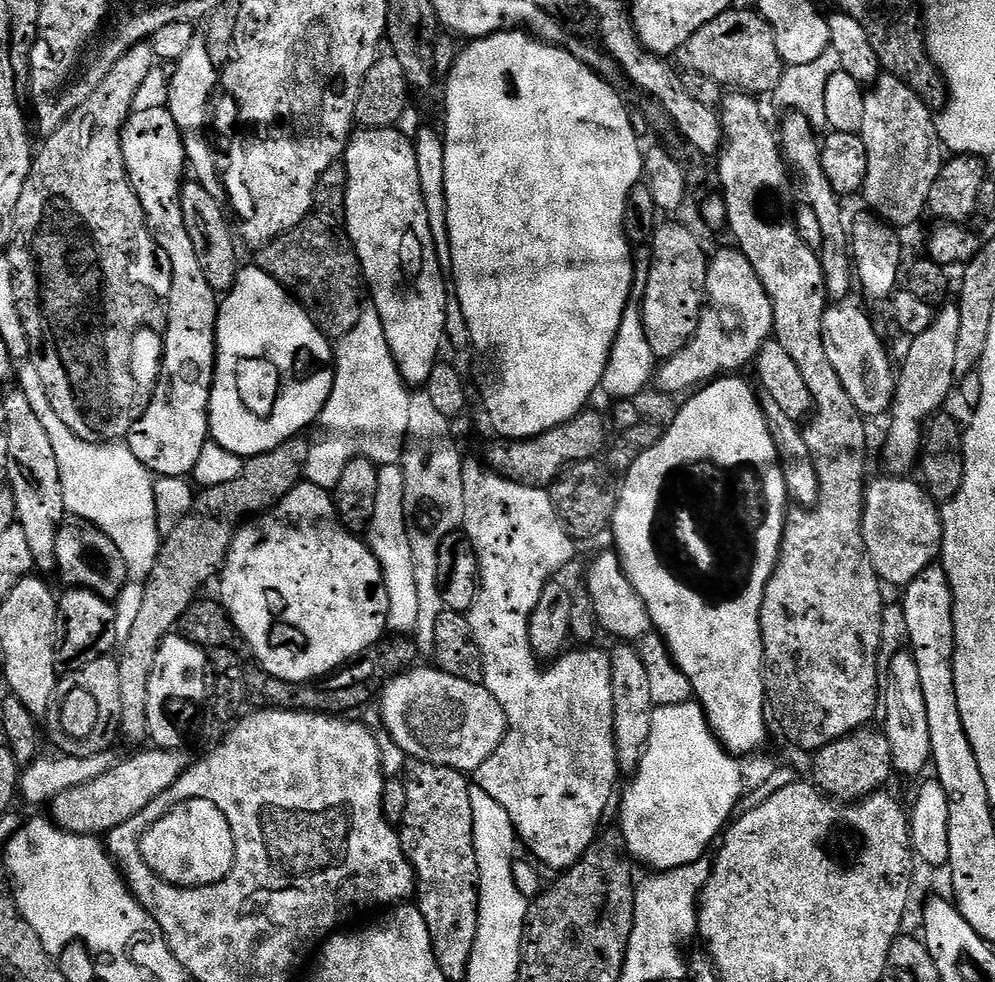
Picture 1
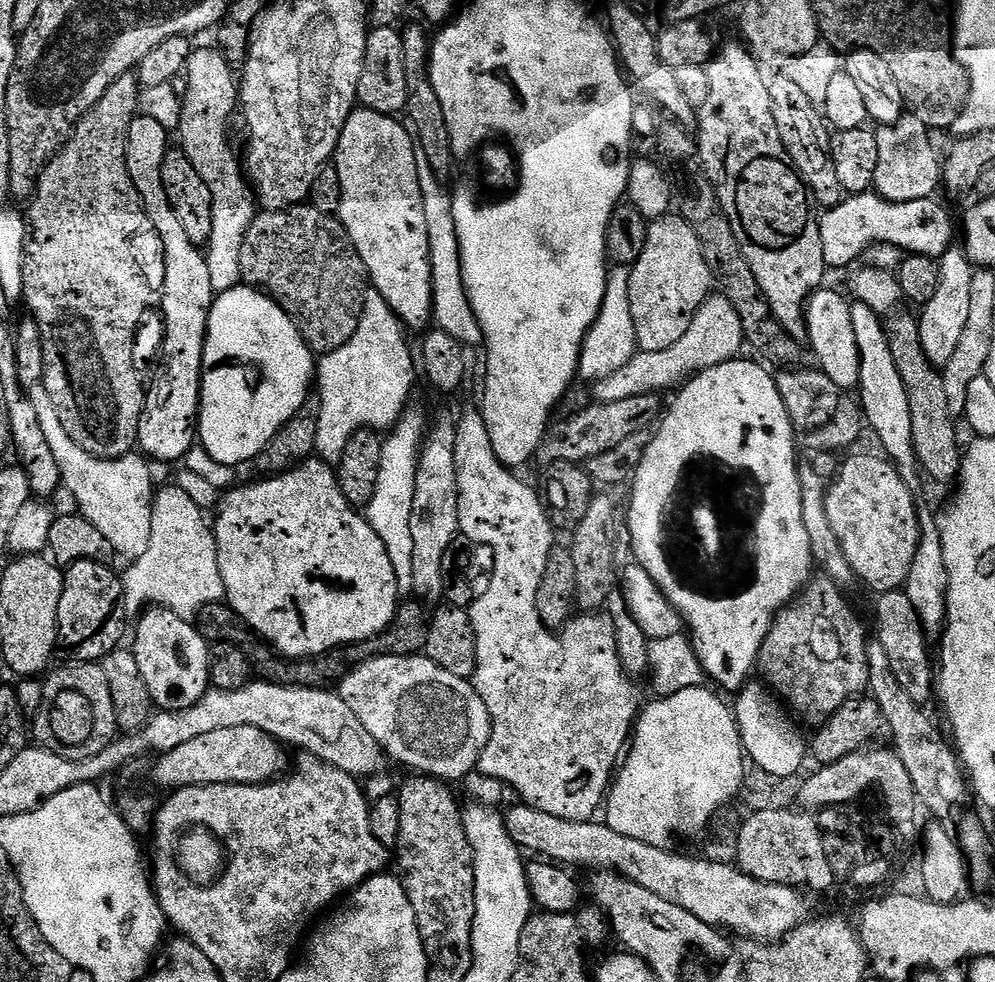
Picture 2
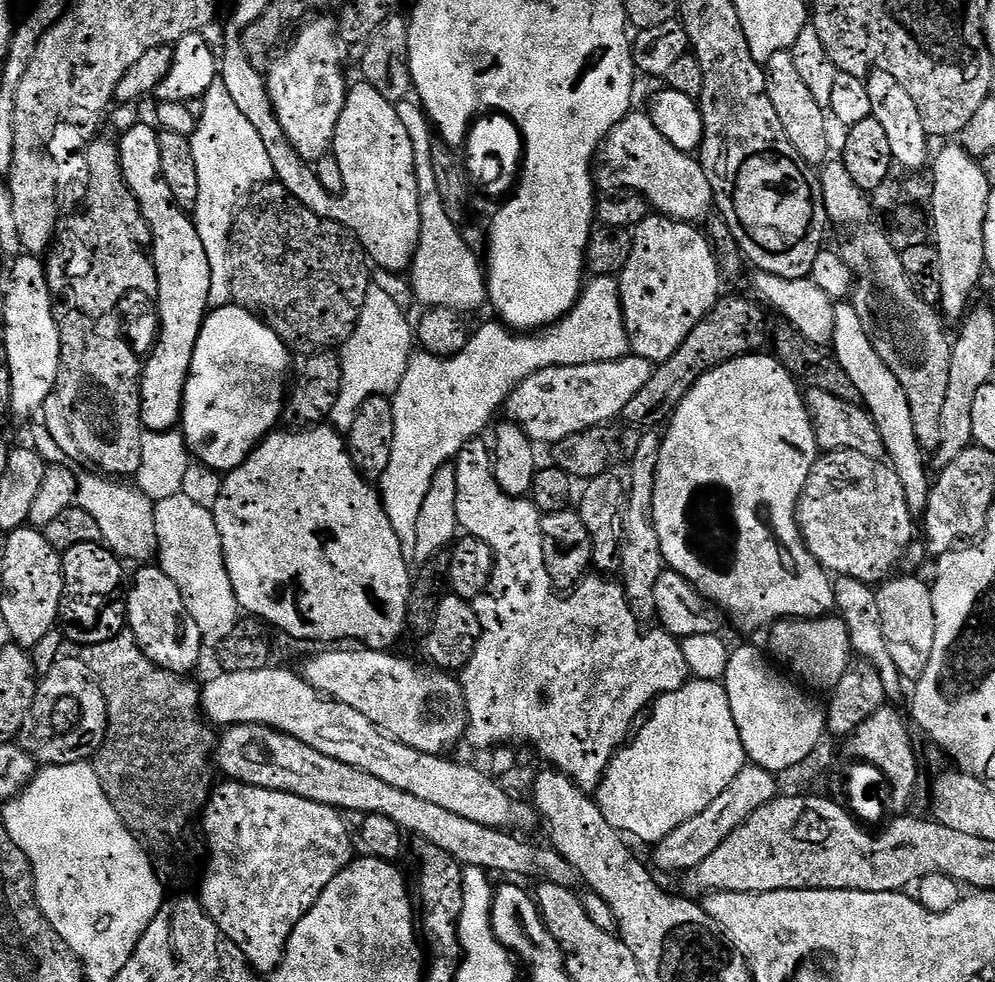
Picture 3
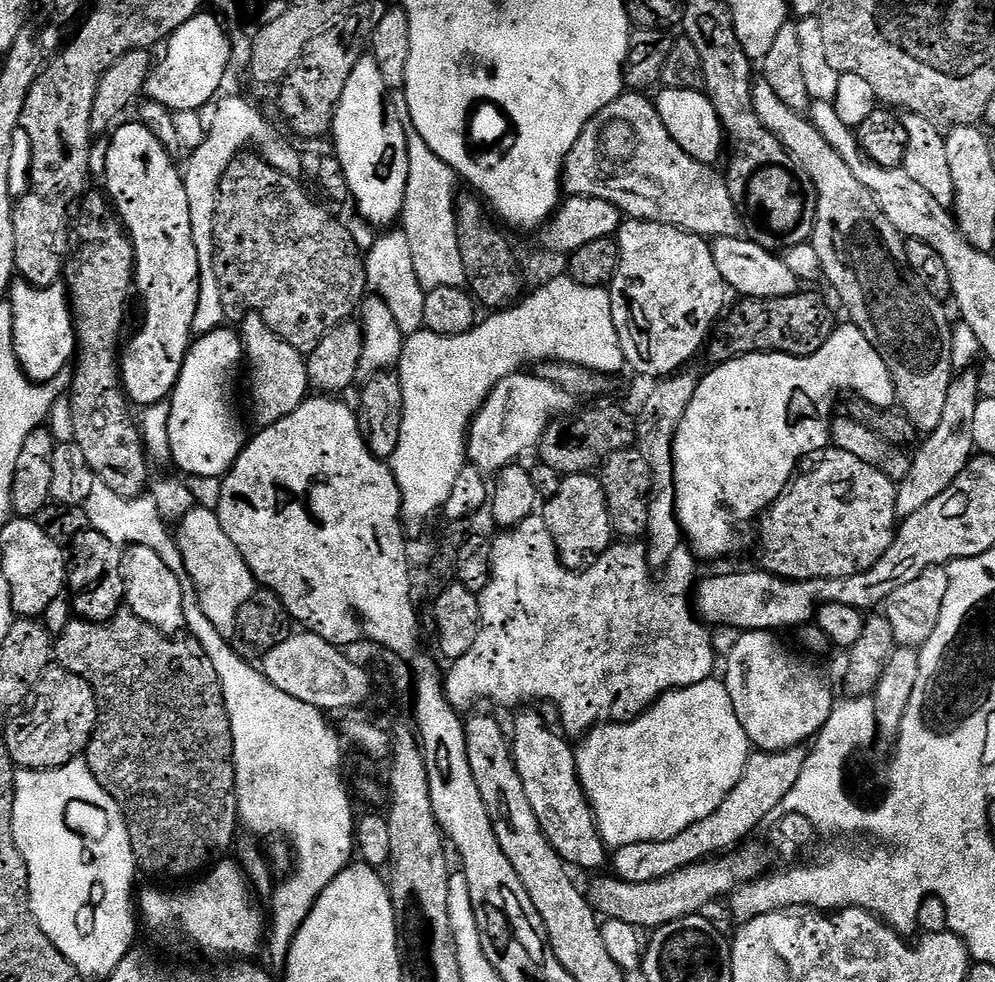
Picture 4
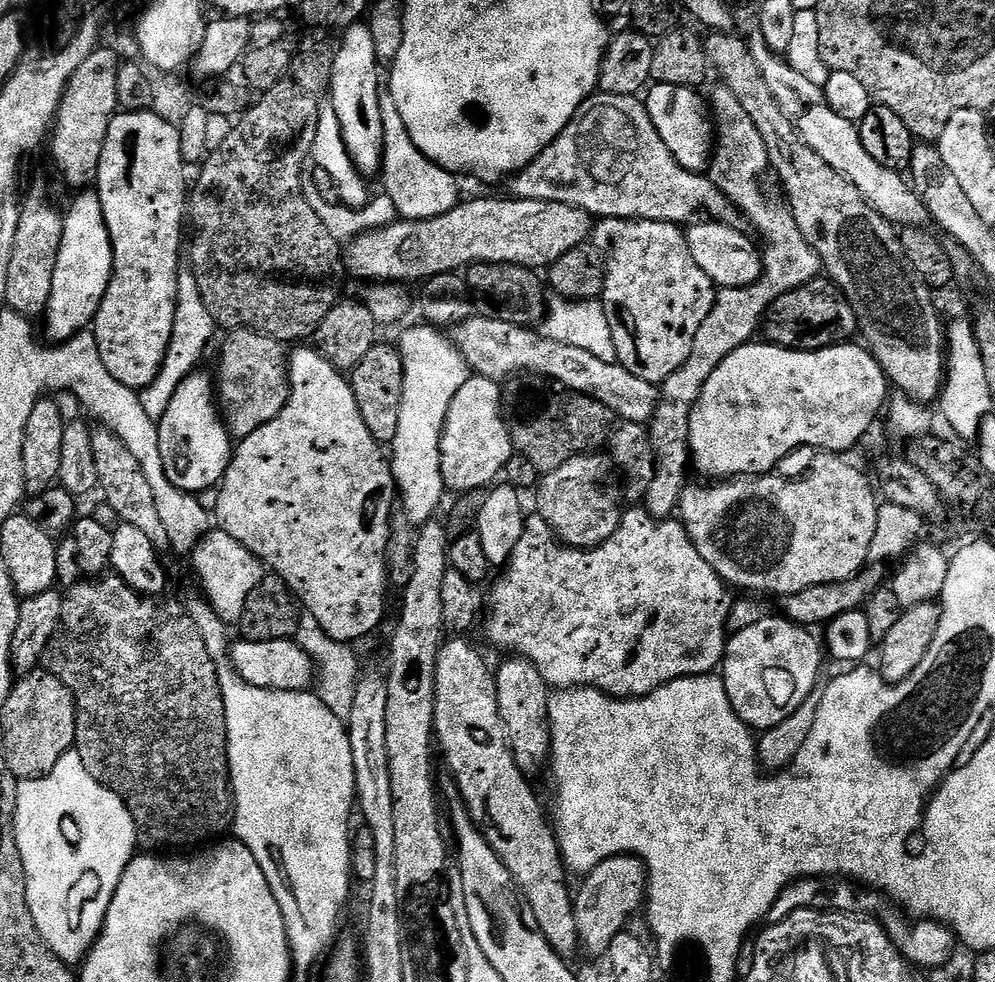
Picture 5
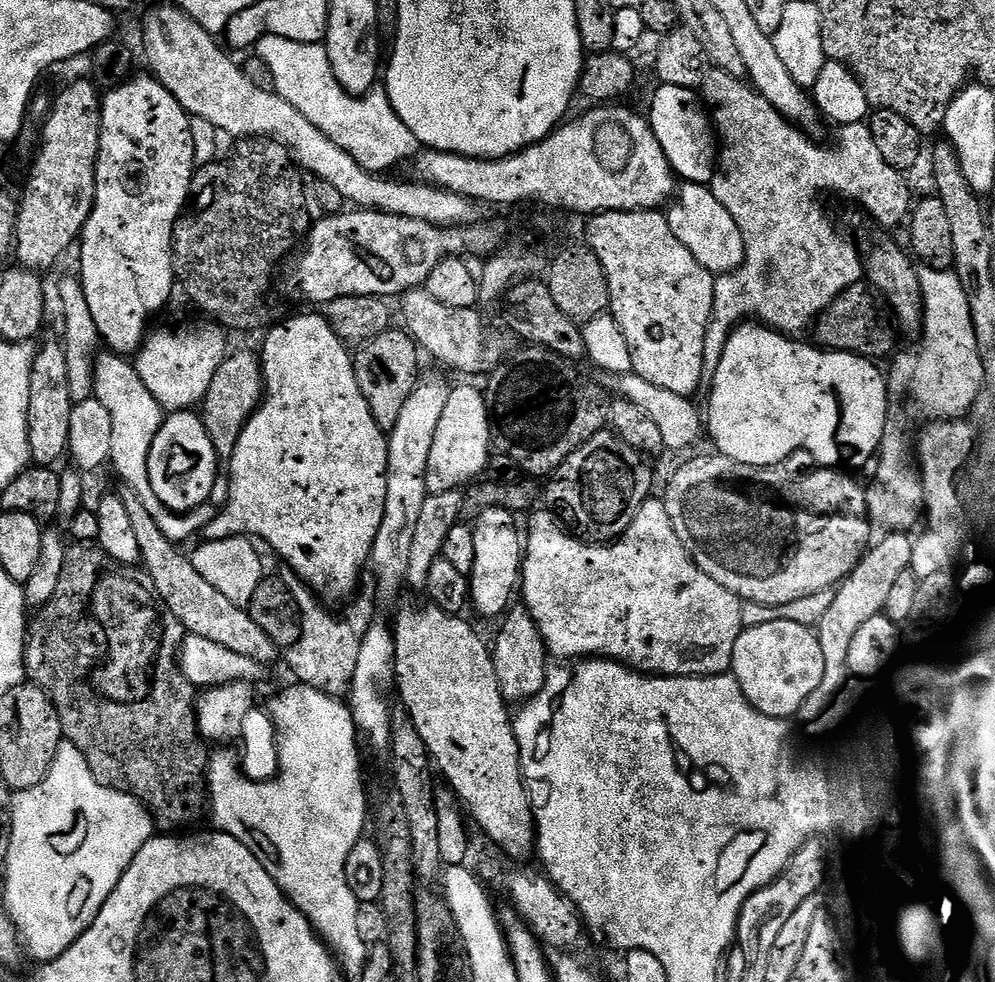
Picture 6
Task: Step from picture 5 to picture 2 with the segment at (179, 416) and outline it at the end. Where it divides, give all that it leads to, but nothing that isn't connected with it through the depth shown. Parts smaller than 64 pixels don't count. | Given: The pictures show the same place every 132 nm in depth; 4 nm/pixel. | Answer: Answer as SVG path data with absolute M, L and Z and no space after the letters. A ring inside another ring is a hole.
M237 286L231 288L229 292L219 293L212 301L212 309L208 311L208 333L204 339L204 353L202 354L202 374L200 375L200 415L198 417L198 440L199 443L214 458L214 462L241 466L247 460L255 461L263 452L265 446L298 414L308 401L310 387L314 384L314 353L308 349L308 344L300 336L300 331L296 329L296 323L283 312L276 301L271 296L247 286Z

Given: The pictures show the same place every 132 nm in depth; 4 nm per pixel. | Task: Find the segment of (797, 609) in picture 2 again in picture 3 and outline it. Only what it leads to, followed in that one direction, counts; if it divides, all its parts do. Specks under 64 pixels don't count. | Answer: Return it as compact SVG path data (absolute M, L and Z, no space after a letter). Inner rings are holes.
M832 614L819 620L797 620L795 618L778 620L767 629L766 635L768 635L769 648L767 651L771 659L775 663L777 660L778 663L785 664L789 668L787 671L801 685L809 689L817 688L817 690L812 689L817 693L828 694L835 690L838 682L842 682L842 674L848 672L854 660L850 634L844 623Z

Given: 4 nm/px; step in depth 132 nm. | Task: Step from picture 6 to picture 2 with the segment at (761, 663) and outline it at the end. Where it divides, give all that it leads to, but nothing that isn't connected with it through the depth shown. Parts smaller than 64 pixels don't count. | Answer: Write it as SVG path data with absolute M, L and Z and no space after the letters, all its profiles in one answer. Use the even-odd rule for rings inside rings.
M745 683L735 697L734 715L740 730L740 743L746 756L767 774L795 777L804 764L804 756L806 760L806 740L792 725L793 717L785 711L781 701L763 683L752 683Z

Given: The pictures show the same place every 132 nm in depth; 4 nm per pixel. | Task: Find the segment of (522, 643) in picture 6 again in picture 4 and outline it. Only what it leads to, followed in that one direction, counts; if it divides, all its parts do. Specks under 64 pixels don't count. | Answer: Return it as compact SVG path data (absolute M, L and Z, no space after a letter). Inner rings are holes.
M520 710L515 713L517 716L512 724L512 732L510 728L510 747L512 761L518 770L518 778L522 778L522 787L525 788L526 799L530 801L530 807L538 818L538 826L542 826L542 834L546 834L550 846L554 846L554 850L562 857L565 865L577 864L580 868L600 868L604 864L605 867L606 849L596 825L596 815L588 805L586 794L576 776L576 754L573 745L568 745L569 741L559 731L556 733L554 729L548 728L547 722L538 713L528 711L532 710Z

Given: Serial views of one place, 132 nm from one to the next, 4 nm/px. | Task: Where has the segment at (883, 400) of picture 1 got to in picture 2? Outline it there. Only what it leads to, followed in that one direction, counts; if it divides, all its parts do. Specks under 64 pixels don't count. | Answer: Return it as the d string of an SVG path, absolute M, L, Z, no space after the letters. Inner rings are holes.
M824 291L813 292L806 305L804 320L808 323L807 343L812 344L819 371L824 372L826 378L834 382L834 386L842 390L852 390L860 382L860 351L858 338L854 338L852 304L844 301L836 292Z

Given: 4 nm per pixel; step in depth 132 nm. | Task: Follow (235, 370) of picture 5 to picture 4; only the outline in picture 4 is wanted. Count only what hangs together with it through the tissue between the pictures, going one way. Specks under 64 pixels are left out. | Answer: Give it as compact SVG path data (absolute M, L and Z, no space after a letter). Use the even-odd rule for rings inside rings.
M247 311L238 335L243 342L246 368L250 370L252 408L259 427L268 427L289 417L310 394L309 370L305 353L295 350L278 337L257 312Z

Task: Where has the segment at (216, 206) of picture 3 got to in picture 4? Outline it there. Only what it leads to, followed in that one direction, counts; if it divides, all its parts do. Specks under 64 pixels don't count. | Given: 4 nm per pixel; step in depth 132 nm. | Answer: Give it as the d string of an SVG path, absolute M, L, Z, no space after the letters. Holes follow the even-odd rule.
M243 95L225 96L219 102L216 113L207 125L208 136L188 157L188 169L183 169L184 189L186 199L190 202L190 226L192 227L192 241L194 250L198 252L198 266L200 267L200 289L198 290L198 307L194 314L192 330L201 336L221 327L227 316L222 306L222 290L218 286L218 274L214 274L214 214L216 213L216 196L220 193L220 183L234 158L241 155L253 144L266 163L274 166L280 173L301 181L304 176L304 162L296 153L296 148L280 136L276 128L271 128L264 121L264 116L251 104L244 100Z

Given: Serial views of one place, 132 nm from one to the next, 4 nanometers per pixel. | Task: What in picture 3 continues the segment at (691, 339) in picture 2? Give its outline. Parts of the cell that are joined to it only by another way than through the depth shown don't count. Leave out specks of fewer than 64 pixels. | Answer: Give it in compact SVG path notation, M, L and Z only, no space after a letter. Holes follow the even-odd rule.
M631 354L620 360L590 362L582 366L550 366L546 370L530 374L509 394L507 419L518 425L528 439L537 445L551 446L562 442L562 438L570 434L578 434L587 428L597 428L599 424L615 421L626 410L626 406L630 406L630 398L634 398L634 394L638 394L638 390L642 390L642 386L650 382L653 371L653 361Z

